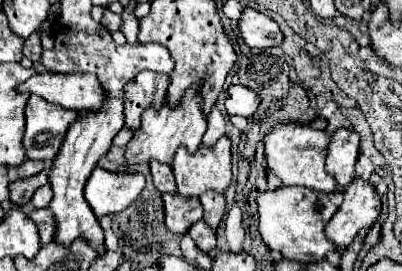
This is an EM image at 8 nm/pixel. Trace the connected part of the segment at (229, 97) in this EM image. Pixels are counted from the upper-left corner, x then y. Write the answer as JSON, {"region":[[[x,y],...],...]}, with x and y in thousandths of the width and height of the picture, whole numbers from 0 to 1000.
{"region":[[[587,310],[562,332],[562,406],[572,428],[597,421],[597,428],[617,435],[642,399],[642,376],[647,376],[642,347],[632,347],[632,332],[622,332],[612,317]]]}

